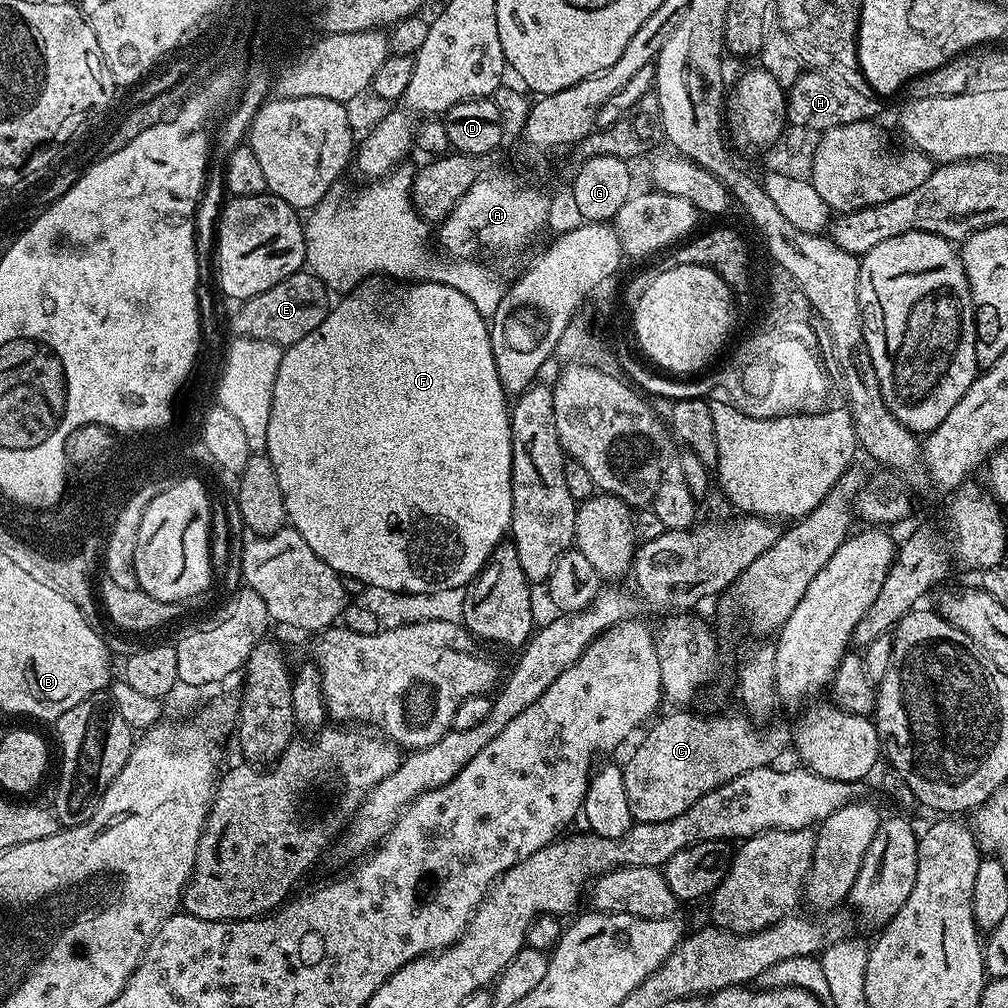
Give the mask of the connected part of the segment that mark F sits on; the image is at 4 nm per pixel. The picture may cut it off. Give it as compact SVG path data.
M412 282L400 292L396 304L392 304L388 309L376 309L376 292L369 286L361 287L351 294L345 295L340 305L333 307L328 313L328 317L322 322L322 326L310 330L306 338L298 338L289 348L283 349L284 356L281 358L281 365L278 366L277 380L274 382L273 402L270 406L269 429L266 433L266 455L274 466L274 474L278 474L278 486L282 486L282 498L288 511L287 523L295 528L302 538L341 577L349 576L359 580L365 586L381 587L392 592L404 592L410 595L430 594L432 591L449 590L455 587L465 587L471 584L474 577L482 571L485 562L490 558L493 550L509 535L512 527L512 417L510 415L510 400L504 391L502 382L498 378L498 366L494 366L494 350L490 342L490 324L478 310L474 310L474 302L466 298L459 290L454 290L454 286L442 286L441 284L429 284L427 282Z

